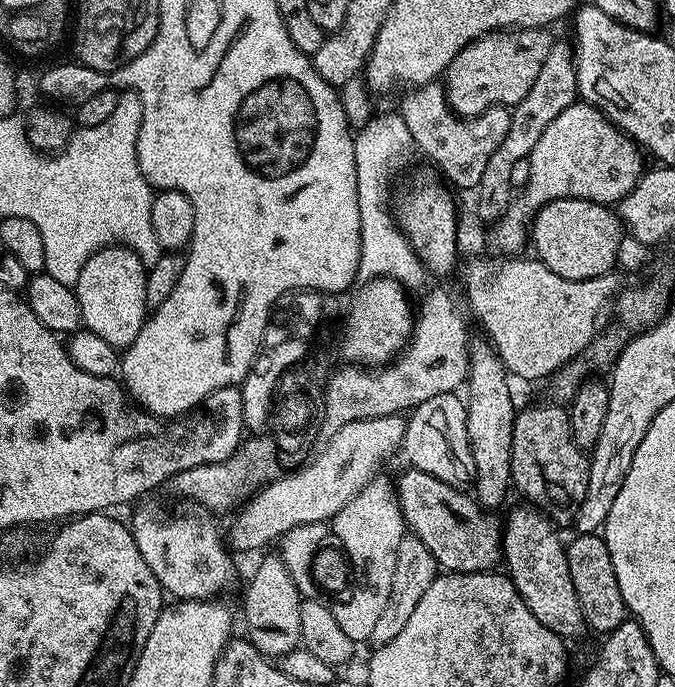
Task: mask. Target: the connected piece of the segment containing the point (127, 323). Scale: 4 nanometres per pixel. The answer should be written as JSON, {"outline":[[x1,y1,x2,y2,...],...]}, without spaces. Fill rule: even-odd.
{"outline":[[109,246,98,251,82,266,74,291,78,298,80,317,85,329,98,338,106,338,110,346,118,350,127,349,138,338,149,311,146,298,148,273,140,255,127,246]]}

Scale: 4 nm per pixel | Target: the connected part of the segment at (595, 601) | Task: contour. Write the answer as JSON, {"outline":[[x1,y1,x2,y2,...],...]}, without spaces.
{"outline":[[584,534,573,544,567,545,570,582,574,582,574,594,582,610,582,618,589,629,607,634,618,630,626,619,626,609,622,602,622,590,618,590,618,574,614,574,614,562,610,562,610,550,603,535]]}

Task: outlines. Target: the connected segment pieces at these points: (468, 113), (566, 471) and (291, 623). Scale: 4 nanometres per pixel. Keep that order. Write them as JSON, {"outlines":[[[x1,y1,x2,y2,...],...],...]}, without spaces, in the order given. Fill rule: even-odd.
{"outlines":[[[543,27,487,32,478,37,452,59,442,77,449,108,461,118,471,118,491,108,522,102,530,94,530,86,538,82,538,70,542,70,542,62,546,62,552,47,554,40]],[[532,404,529,408,521,407,516,413,516,421,514,422,513,430,513,446,512,446,512,477,511,483,520,490,521,494,525,496,525,501,531,502,535,507,541,510,549,510,553,508,554,511,560,512,563,508,571,509,574,502,579,502,584,499,586,494,586,486,588,485,588,461,589,457,585,455,581,448,575,444,574,438,571,436,570,418,568,417,567,407,560,404]],[[279,554,262,557,244,592,244,620,248,623,247,639,264,657,279,658,298,647,301,603,301,594,294,586,290,570,284,565,284,557]]]}

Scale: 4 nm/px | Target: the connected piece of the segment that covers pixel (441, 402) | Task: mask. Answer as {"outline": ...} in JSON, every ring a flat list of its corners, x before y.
{"outline":[[455,391,440,393,411,410,404,426,402,456,409,460,411,467,460,490,465,487,463,484,473,483,475,466,466,430,468,410,465,401,458,396]]}

